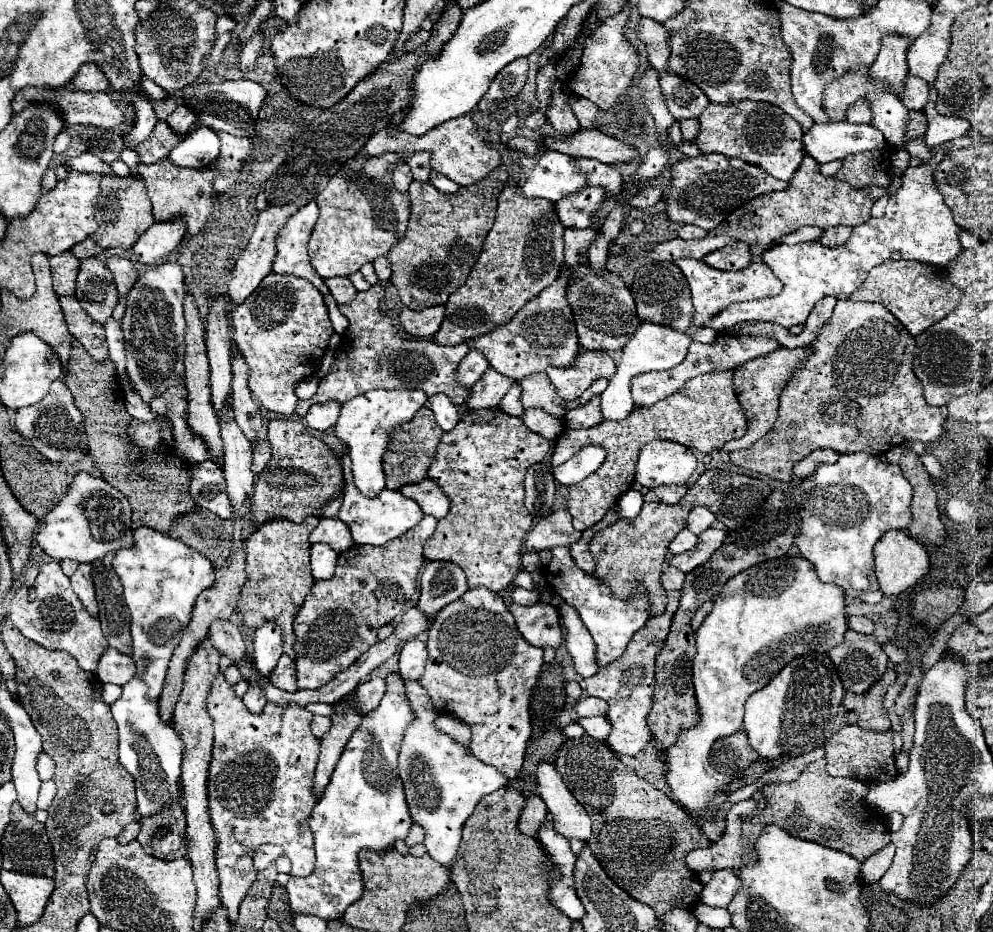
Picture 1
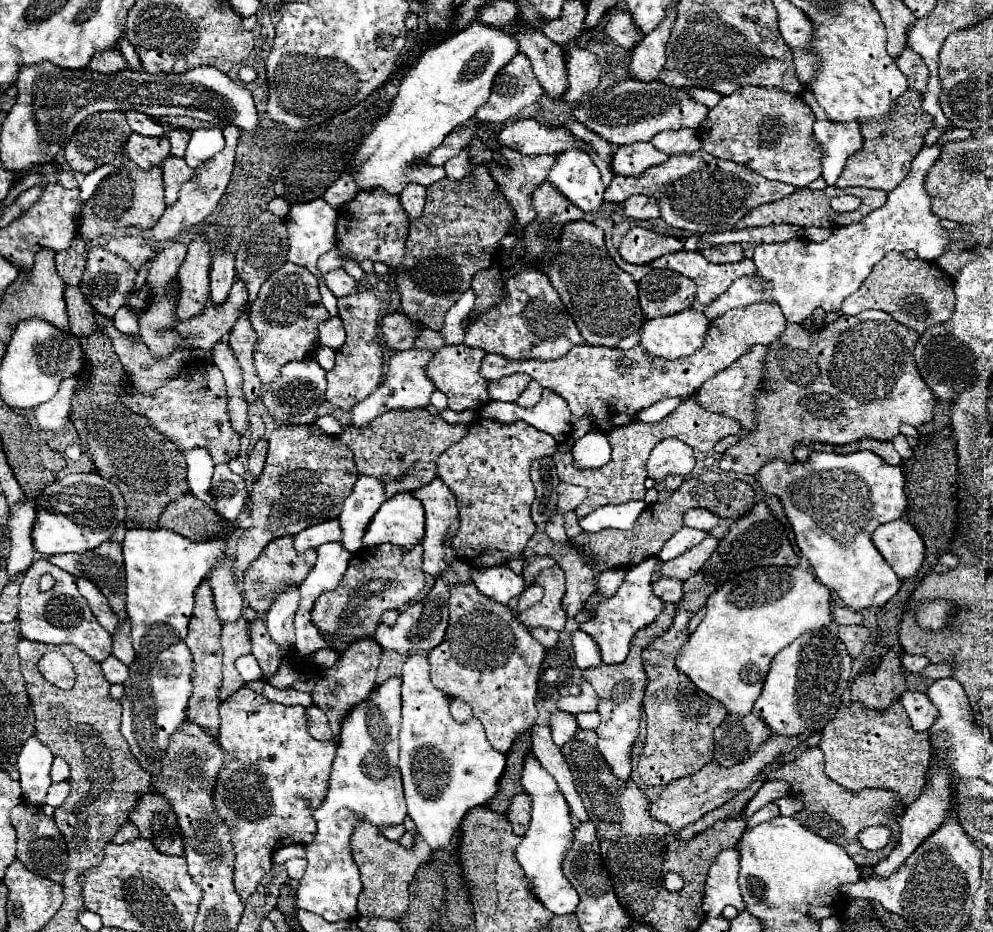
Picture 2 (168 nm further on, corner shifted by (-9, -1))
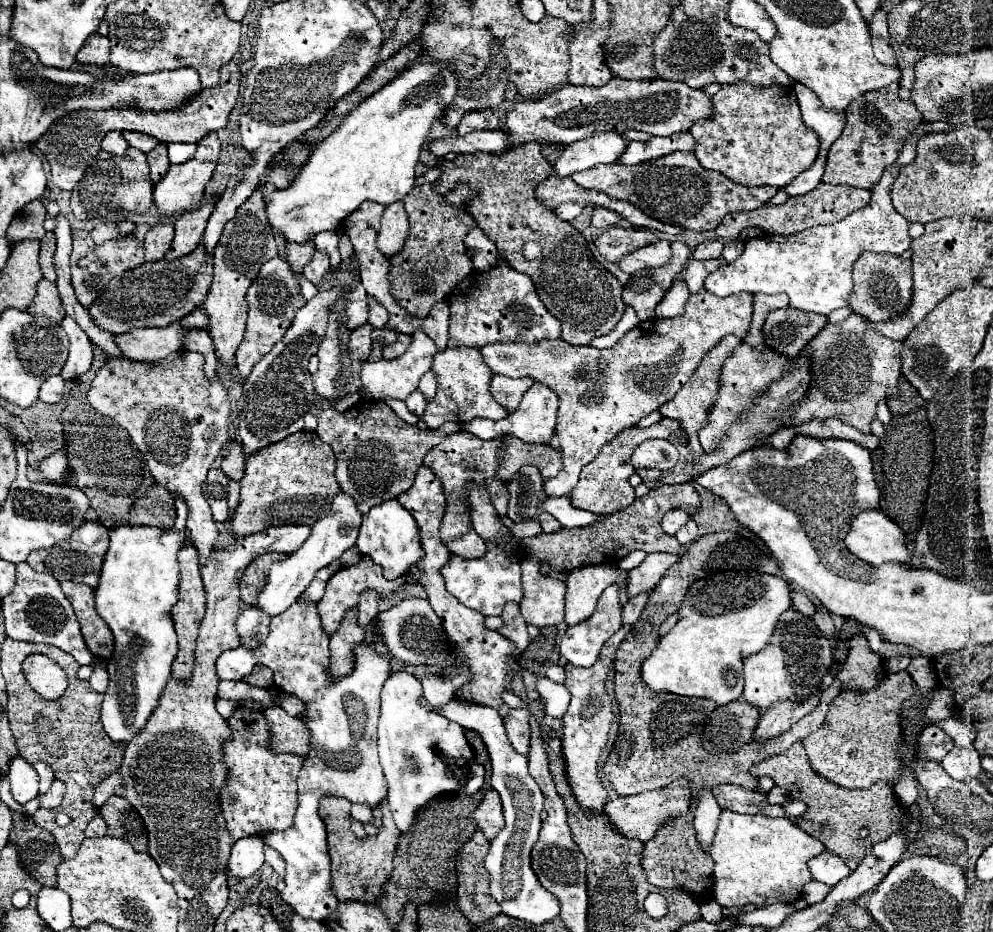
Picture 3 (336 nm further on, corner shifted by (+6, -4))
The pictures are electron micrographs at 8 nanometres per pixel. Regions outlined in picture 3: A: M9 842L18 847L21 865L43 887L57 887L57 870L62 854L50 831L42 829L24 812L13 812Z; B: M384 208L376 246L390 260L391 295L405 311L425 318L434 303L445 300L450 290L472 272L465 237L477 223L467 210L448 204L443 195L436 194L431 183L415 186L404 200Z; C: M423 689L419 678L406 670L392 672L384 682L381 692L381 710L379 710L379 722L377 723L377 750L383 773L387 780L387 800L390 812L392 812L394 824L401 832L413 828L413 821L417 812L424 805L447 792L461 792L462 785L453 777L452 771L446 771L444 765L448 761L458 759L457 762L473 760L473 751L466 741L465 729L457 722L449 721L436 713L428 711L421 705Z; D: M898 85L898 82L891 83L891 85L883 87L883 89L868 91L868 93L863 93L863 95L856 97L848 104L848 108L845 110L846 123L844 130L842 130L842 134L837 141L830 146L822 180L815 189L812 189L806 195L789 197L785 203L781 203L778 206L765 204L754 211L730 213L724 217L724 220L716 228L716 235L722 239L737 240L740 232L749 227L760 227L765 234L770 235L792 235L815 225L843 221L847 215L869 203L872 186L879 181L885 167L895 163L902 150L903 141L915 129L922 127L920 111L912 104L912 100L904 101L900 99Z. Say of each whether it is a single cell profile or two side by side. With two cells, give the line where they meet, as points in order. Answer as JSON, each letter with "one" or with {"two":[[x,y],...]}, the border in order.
{"A":"one","B":{"two":[[401,201],[407,214],[408,233],[403,246],[389,258]]},"C":"one","D":{"two":[[821,182],[831,184],[842,183],[870,190]]}}

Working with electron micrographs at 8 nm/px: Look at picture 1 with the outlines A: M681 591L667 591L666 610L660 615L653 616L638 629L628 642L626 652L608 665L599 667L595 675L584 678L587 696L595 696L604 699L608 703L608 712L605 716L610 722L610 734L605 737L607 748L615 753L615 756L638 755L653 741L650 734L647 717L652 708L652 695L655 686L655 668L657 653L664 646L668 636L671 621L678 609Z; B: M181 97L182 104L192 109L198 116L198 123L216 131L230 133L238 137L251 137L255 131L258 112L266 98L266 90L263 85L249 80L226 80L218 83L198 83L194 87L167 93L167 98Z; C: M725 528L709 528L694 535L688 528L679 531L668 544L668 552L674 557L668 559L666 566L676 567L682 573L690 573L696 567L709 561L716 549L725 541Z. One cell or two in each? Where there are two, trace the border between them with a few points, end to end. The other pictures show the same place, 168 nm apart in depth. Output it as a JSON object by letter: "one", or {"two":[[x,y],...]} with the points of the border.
{"A":"one","B":"one","C":{"two":[[697,535],[696,541],[691,548],[674,555]]}}

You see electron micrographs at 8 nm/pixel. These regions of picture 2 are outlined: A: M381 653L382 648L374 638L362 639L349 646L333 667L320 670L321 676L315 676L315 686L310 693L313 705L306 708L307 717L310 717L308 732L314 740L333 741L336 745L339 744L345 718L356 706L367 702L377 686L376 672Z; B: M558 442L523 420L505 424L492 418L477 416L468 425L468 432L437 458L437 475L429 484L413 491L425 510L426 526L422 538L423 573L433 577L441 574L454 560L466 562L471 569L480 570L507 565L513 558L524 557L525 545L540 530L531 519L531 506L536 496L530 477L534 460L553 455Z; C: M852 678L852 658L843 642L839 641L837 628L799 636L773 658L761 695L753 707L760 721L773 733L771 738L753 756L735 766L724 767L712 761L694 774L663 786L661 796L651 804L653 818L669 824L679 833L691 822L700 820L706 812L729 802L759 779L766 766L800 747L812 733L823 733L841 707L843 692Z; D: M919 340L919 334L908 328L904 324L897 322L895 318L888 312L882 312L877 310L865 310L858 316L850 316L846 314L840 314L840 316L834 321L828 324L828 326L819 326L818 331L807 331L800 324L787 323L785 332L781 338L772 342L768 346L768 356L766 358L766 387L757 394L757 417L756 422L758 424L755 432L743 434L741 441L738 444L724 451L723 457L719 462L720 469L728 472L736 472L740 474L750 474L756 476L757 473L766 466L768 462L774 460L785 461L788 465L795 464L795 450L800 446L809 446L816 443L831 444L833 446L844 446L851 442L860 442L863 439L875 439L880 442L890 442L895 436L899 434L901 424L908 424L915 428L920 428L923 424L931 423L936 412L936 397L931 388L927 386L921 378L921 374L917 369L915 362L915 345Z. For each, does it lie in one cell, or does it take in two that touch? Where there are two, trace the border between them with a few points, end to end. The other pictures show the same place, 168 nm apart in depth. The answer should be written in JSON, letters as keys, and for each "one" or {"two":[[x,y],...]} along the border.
{"A":{"two":[[313,705],[316,705],[326,716],[332,740]]},"B":{"two":[[439,477],[456,500],[459,523],[449,541],[449,547],[458,559]]},"C":{"two":[[773,734],[799,736],[802,740]]},"D":"one"}

